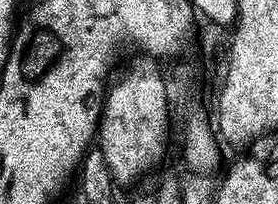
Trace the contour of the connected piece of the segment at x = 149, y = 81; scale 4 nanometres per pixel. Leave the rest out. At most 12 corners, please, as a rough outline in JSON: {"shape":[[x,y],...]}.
{"shape":[[149,55],[109,86],[97,148],[119,186],[153,174],[172,102]]}

